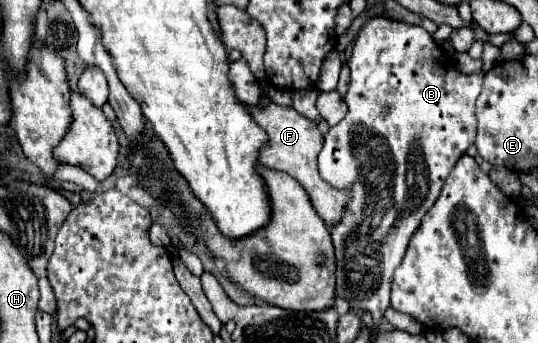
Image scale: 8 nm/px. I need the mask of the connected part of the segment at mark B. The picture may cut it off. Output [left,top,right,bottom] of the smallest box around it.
[318,17,482,323]

